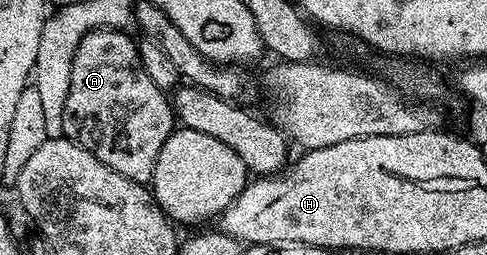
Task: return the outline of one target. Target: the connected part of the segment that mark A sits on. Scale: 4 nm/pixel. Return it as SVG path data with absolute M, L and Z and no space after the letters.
M98 28L84 34L71 64L71 86L64 105L63 134L87 148L104 166L112 166L137 184L149 185L156 158L176 128L172 100L148 78L136 40L125 31Z

